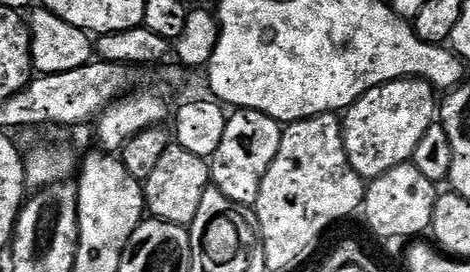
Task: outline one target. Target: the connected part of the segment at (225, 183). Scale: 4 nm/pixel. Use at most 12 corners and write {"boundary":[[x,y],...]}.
{"boundary":[[235,109],[208,159],[211,183],[253,207],[283,127]]}

